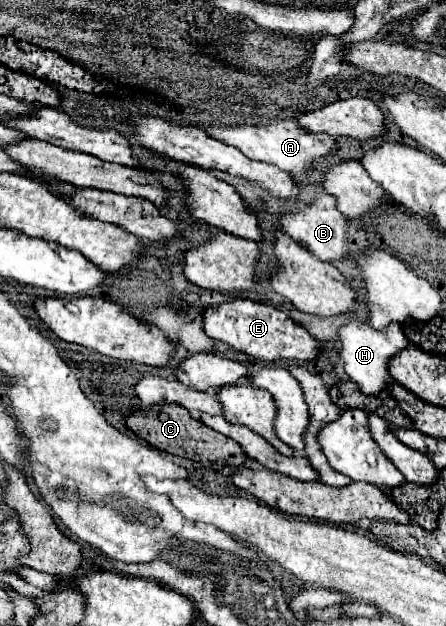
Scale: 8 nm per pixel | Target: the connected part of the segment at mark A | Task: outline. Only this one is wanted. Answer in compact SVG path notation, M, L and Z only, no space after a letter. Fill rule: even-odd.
M284 120L270 126L208 126L206 128L212 138L218 138L224 144L240 148L240 152L254 160L264 160L276 164L280 170L286 170L292 176L310 174L314 170L314 162L322 160L326 154L336 150L336 138L326 132L308 132L306 128L298 126L296 120Z

